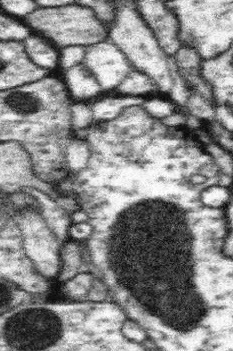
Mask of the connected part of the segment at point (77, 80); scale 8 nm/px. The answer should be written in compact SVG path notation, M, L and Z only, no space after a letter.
M83 65L74 66L60 77L73 103L89 103L89 100L95 100L102 94L101 87Z

